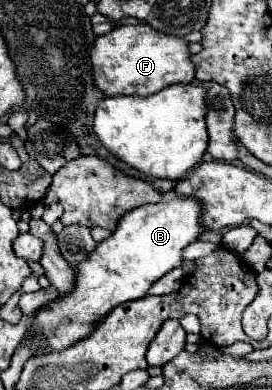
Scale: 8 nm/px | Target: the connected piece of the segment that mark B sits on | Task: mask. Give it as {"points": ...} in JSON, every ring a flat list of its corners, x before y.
{"points":[[174,194,172,198,162,200,158,204,146,204,146,206,126,212,120,218,116,230,110,234,110,238,98,242,96,250,84,262,80,262,76,266,76,288,72,290,72,294,58,298,56,302,48,304,34,316,38,334,48,336,48,346,42,352,62,350,62,348,70,346,72,342,82,340,86,334,90,334,92,326,98,320,102,320,114,306,142,298,158,278,162,278,166,272,182,266,182,250,190,242,198,240,200,234,204,232,202,216,204,216,204,210,202,210,200,200,184,196,184,194]]}

